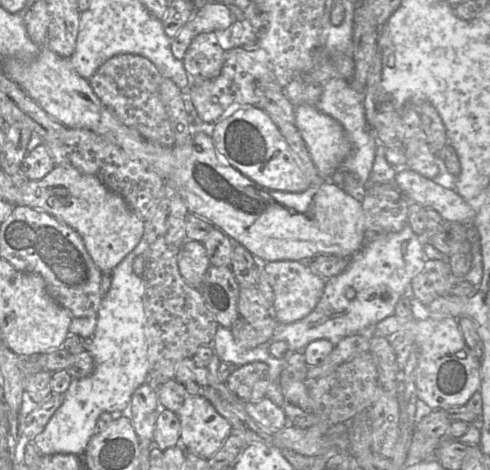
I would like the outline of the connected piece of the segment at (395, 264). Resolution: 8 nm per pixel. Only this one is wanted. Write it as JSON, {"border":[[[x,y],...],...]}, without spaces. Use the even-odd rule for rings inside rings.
{"border":[[[409,224],[396,233],[370,236],[360,251],[350,258],[348,267],[342,273],[325,279],[321,298],[310,314],[299,321],[279,325],[270,340],[255,348],[246,349],[247,352],[253,354],[253,359],[250,359],[249,363],[263,362],[269,368],[270,383],[266,391],[266,398],[282,408],[283,394],[280,378],[282,371],[286,368],[287,360],[293,353],[302,352],[310,342],[319,339],[327,339],[336,345],[347,336],[373,335],[373,327],[378,322],[394,315],[398,300],[402,296],[411,297],[411,281],[422,271],[426,260],[448,261],[448,258],[449,256],[417,236]],[[349,287],[356,291],[355,298],[352,300],[345,297],[345,291]],[[276,341],[287,343],[288,349],[281,358],[276,358],[269,352],[270,344]]]}

